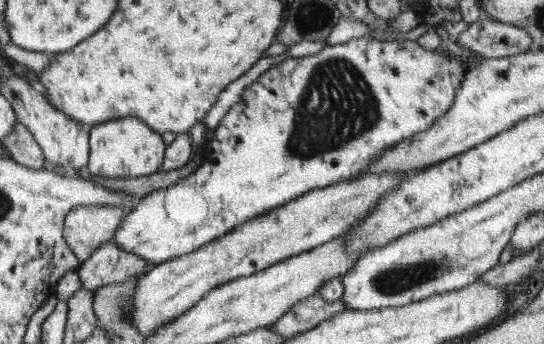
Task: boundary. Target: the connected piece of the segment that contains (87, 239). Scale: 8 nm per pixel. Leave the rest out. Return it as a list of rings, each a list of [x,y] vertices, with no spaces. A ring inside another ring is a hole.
[[[80,205],[68,211],[63,238],[80,264],[88,261],[102,244],[115,240],[126,213],[124,207],[110,205]]]

